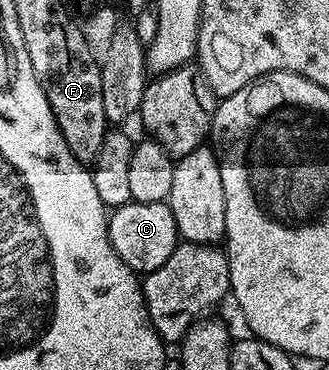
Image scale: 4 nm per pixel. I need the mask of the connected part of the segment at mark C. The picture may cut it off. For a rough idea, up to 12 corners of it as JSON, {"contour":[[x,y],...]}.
{"contour":[[130,201],[108,219],[108,242],[137,275],[178,245],[167,201]]}

